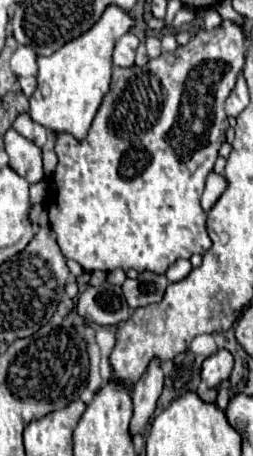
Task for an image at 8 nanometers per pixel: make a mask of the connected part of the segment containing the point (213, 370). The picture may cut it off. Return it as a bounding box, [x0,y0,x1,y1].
[202,349,234,387]

